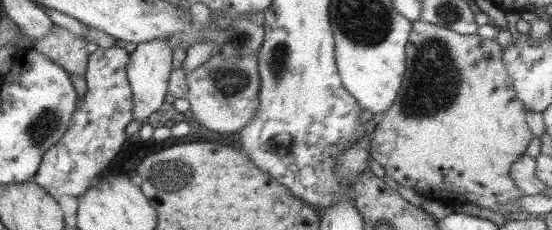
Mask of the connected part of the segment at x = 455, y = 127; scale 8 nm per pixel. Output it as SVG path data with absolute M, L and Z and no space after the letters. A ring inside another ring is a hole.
M420 20L412 22L412 32L410 32L409 40L406 46L406 50L408 50L408 56L406 57L407 71L398 97L396 97L396 101L392 103L390 109L375 114L372 118L372 122L376 124L369 149L372 158L384 168L389 178L396 180L398 185L411 188L425 199L447 203L456 208L462 206L463 203L470 203L490 211L499 212L500 214L518 214L518 212L524 212L521 204L518 202L524 195L510 177L510 170L514 162L520 158L520 154L526 152L526 148L528 148L533 135L526 122L526 108L522 104L522 100L518 98L513 78L510 78L506 70L502 48L498 44L498 41L484 39L478 33L458 34L446 27L436 26Z

